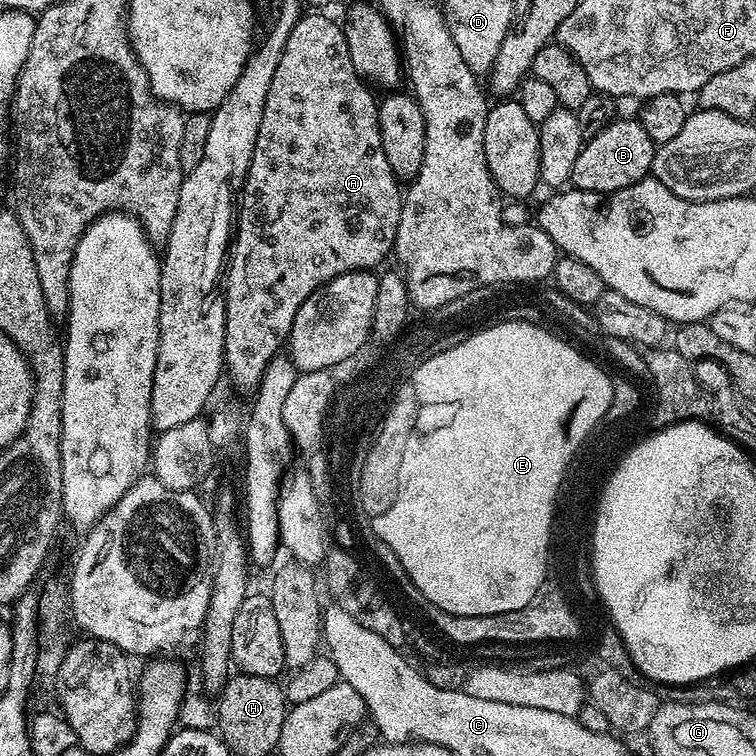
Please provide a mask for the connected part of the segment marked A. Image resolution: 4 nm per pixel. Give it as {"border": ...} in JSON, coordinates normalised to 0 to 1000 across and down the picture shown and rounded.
{"border":[[[413,13],[407,17],[398,20],[397,28],[389,34],[389,40],[384,40],[384,50],[378,50],[378,66],[373,66],[373,77],[368,77],[368,93],[362,93],[362,108],[357,108],[354,123],[352,124],[352,140],[347,146],[347,161],[341,167],[341,183],[336,193],[336,204],[331,214],[331,225],[328,233],[323,237],[323,247],[320,258],[315,265],[315,284],[310,291],[310,321],[304,328],[304,343],[299,349],[299,380],[296,381],[296,396],[299,398],[296,405],[296,484],[299,488],[300,501],[307,501],[307,508],[317,519],[328,519],[327,521],[337,520],[341,509],[347,505],[347,495],[352,489],[352,484],[357,484],[357,479],[364,471],[372,467],[377,459],[384,437],[389,431],[389,415],[394,415],[394,405],[399,405],[399,399],[405,399],[405,394],[410,394],[410,389],[415,384],[421,384],[431,373],[437,373],[442,368],[447,368],[459,360],[484,360],[488,357],[497,357],[504,353],[503,348],[507,347],[512,339],[520,337],[524,327],[524,311],[526,310],[526,294],[529,292],[529,266],[532,263],[532,249],[528,249],[526,234],[519,229],[516,214],[511,214],[511,198],[505,198],[505,172],[503,171],[503,146],[500,142],[499,128],[492,128],[493,118],[476,102],[468,93],[468,82],[463,77],[463,66],[460,65],[460,53],[455,49],[454,36],[447,30],[443,32],[437,22],[429,21],[427,15]]]}

